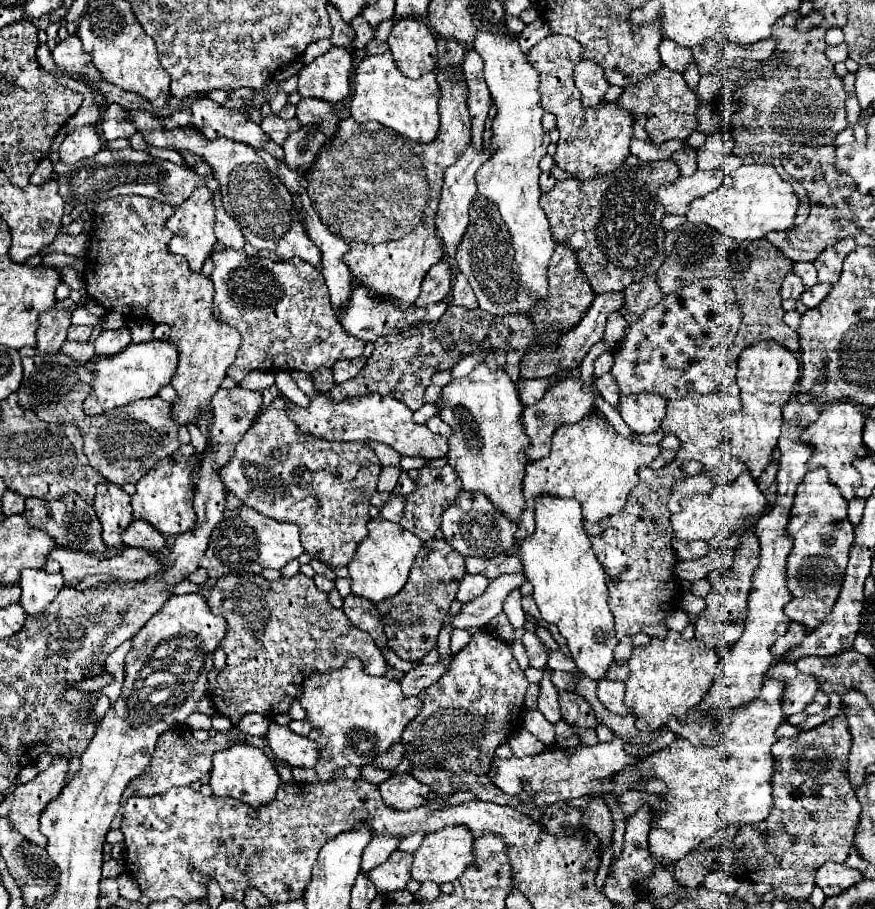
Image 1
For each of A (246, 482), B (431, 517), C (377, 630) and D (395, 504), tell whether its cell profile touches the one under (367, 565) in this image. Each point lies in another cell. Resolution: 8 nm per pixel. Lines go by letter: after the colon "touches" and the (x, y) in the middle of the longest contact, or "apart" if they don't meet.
A: touches (359, 543)
B: touches (411, 532)
C: touches (363, 597)
D: touches (389, 520)

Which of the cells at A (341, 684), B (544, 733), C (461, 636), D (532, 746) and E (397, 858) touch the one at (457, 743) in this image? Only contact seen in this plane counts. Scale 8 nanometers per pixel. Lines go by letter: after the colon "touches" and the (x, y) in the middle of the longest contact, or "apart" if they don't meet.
A: touches (413, 719)
B: touches (522, 718)
C: touches (463, 647)
D: touches (513, 733)
E: apart

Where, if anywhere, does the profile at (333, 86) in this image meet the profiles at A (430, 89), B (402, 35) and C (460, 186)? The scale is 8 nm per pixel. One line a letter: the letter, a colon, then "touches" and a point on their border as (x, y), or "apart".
A: touches (351, 77)
B: apart
C: apart

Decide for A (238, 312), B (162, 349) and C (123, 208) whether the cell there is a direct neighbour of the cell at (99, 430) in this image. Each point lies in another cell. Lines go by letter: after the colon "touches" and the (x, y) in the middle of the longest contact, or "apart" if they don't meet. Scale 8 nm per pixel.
A: apart
B: touches (112, 408)
C: touches (172, 416)

